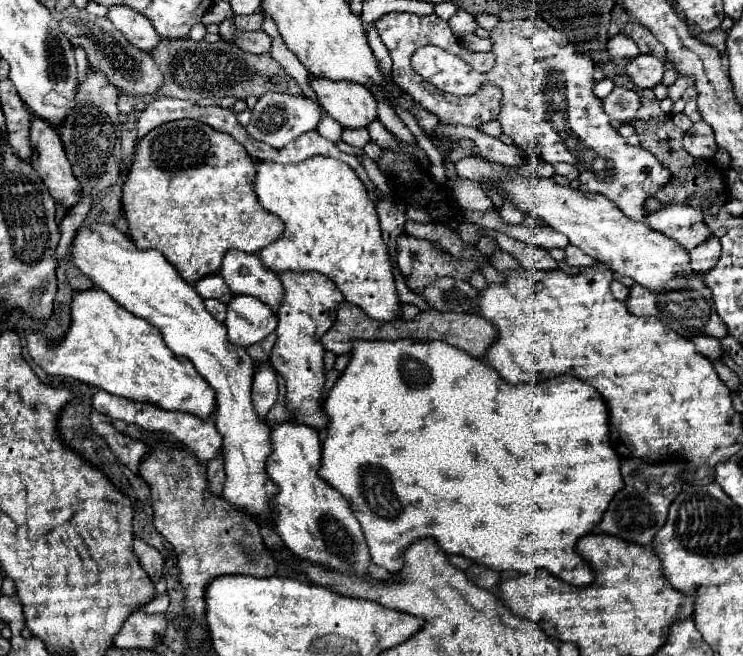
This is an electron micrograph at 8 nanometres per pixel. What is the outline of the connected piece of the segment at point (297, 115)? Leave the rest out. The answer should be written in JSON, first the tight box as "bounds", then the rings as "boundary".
{"bounds":[244,92,322,148],"boundary":[[[268,92],[256,102],[256,106],[252,110],[250,124],[244,126],[244,130],[248,130],[248,134],[252,138],[256,138],[256,140],[260,140],[272,148],[282,148],[288,142],[292,142],[294,138],[298,138],[300,134],[314,130],[320,116],[322,116],[320,106],[306,96],[288,96],[288,94]]]}

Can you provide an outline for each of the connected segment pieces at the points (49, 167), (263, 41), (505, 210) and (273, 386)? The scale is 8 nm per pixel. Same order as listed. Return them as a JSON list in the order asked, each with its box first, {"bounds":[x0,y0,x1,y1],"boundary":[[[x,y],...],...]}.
[{"bounds":[30,118,80,210],"boundary":[[[34,118],[30,128],[30,142],[34,148],[32,166],[48,186],[54,200],[66,210],[74,208],[80,202],[80,186],[72,174],[58,132],[40,118]]]},{"bounds":[234,28,272,54],"boundary":[[[238,28],[234,44],[238,44],[238,48],[242,48],[246,52],[252,52],[252,54],[266,54],[266,52],[270,52],[272,38],[262,30],[248,32],[248,30]]]},{"bounds":[500,200,526,224],"boundary":[[[504,200],[504,206],[502,206],[502,210],[500,210],[500,218],[502,218],[504,222],[508,222],[508,224],[522,224],[524,218],[526,218],[526,214],[524,214],[522,210],[514,208],[508,200]]]},{"bounds":[252,366,278,418],"boundary":[[[260,366],[254,372],[254,386],[252,386],[252,402],[256,412],[264,418],[270,410],[270,406],[278,398],[278,380],[276,372],[270,366]]]}]

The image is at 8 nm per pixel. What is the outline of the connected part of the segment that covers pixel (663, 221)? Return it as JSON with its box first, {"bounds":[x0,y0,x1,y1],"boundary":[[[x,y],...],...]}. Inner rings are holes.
{"bounds":[644,204,712,250],"boundary":[[[672,204],[658,212],[652,212],[644,218],[644,222],[664,236],[676,240],[686,250],[700,246],[712,236],[710,228],[704,222],[702,210],[694,210],[682,204]]]}

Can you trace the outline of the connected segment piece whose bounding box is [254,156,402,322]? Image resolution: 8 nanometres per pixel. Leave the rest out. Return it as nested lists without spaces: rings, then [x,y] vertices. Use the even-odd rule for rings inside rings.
[[[326,156],[292,166],[258,162],[256,170],[254,190],[260,204],[286,224],[284,236],[260,252],[264,268],[274,274],[316,270],[338,286],[346,302],[360,306],[370,318],[386,322],[400,318],[402,302],[396,292],[392,258],[380,232],[376,208],[356,172]]]

